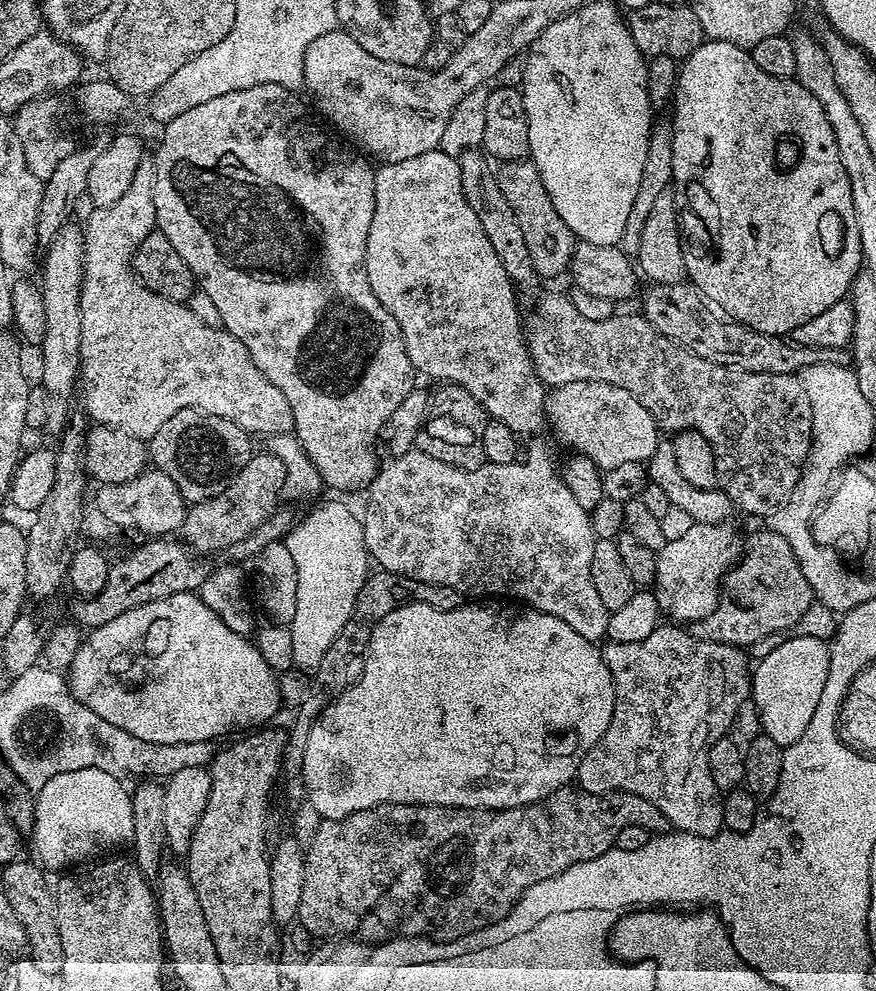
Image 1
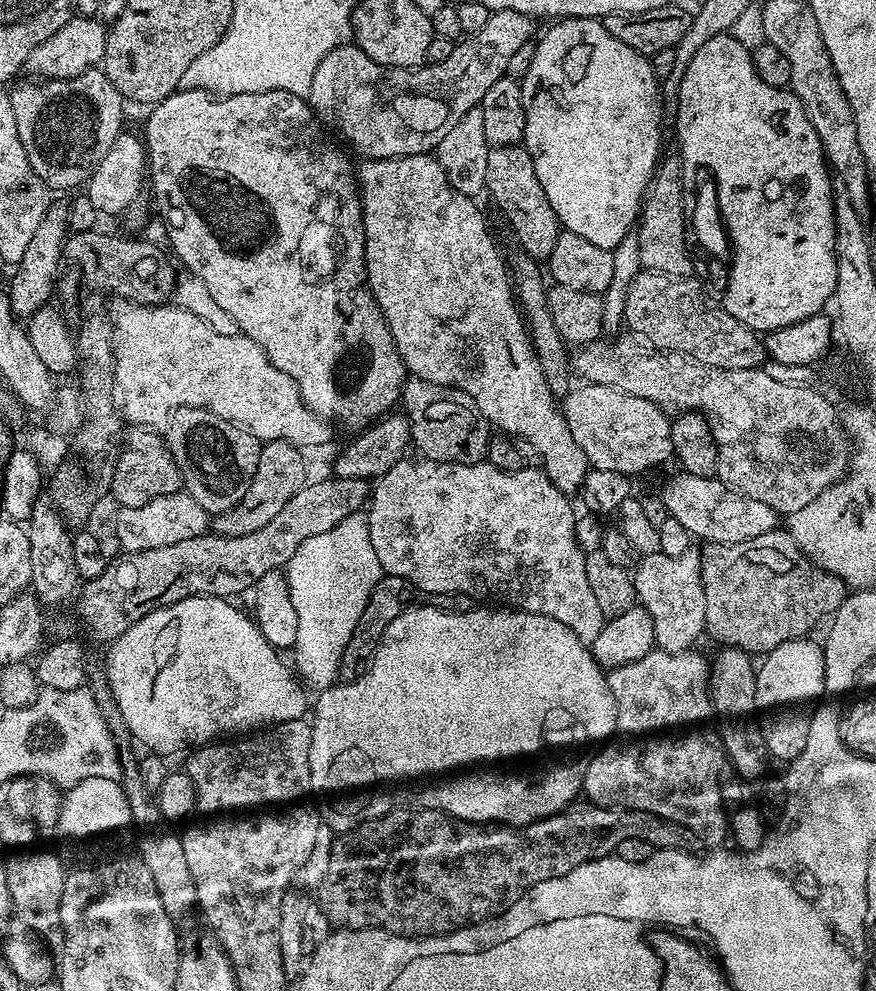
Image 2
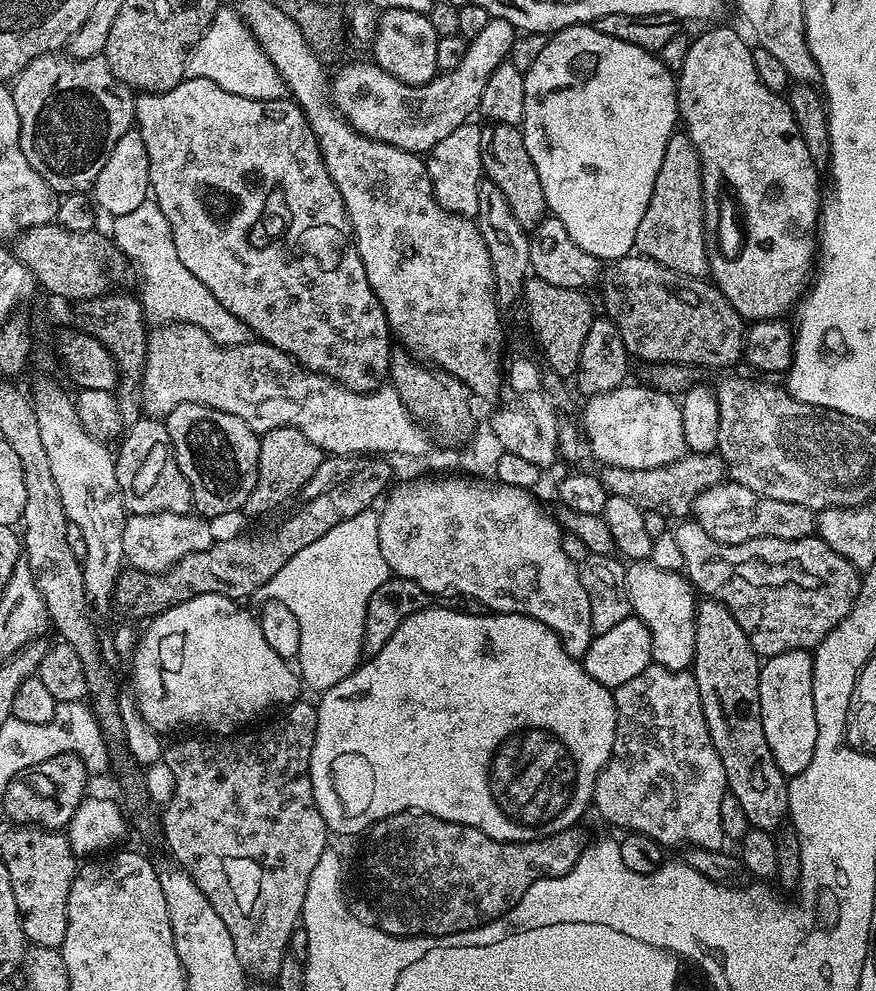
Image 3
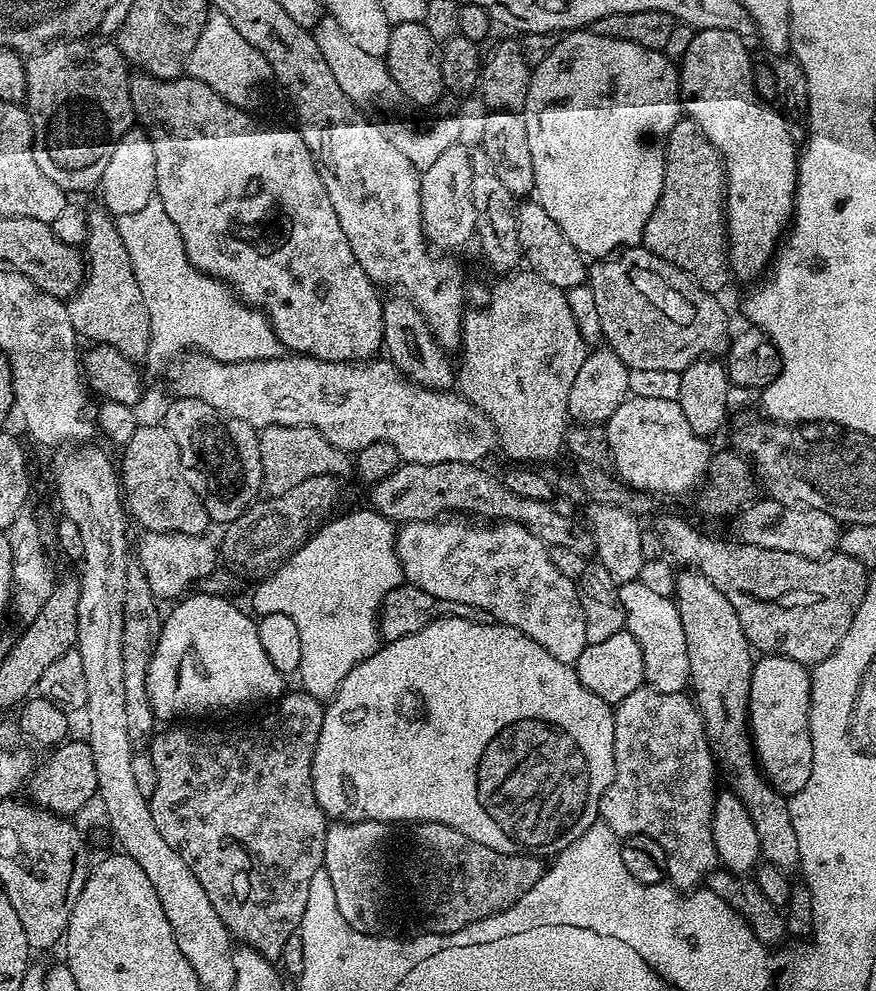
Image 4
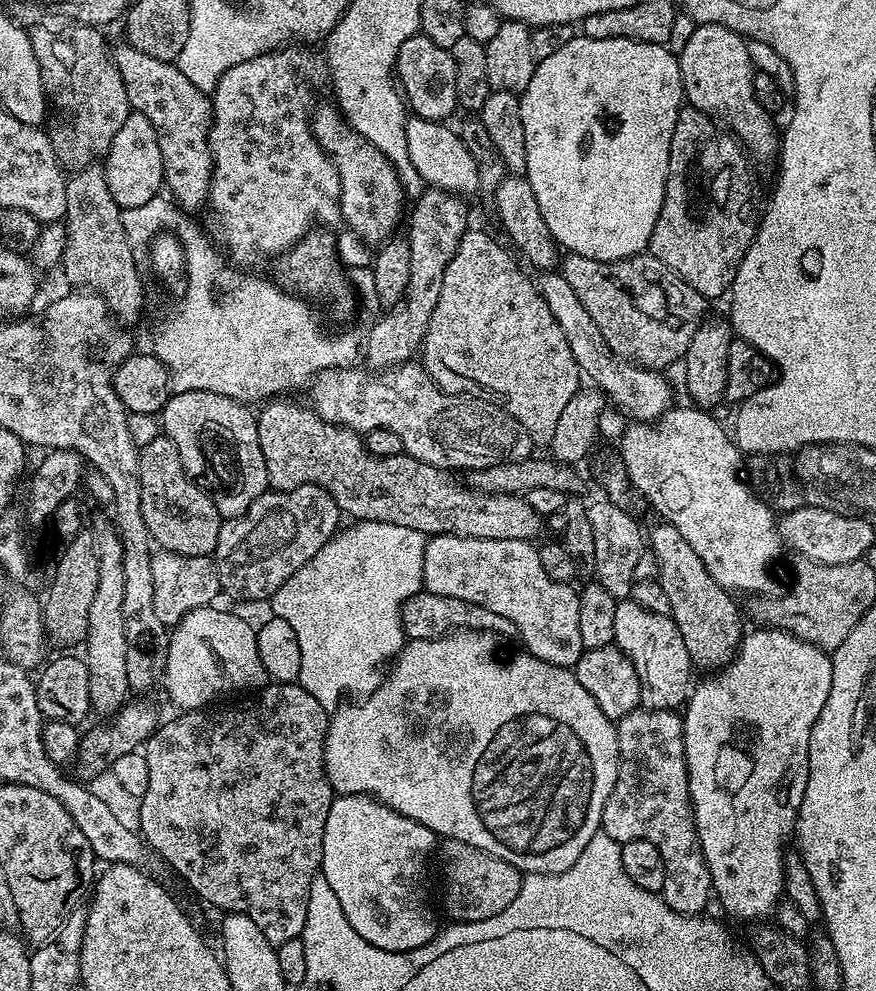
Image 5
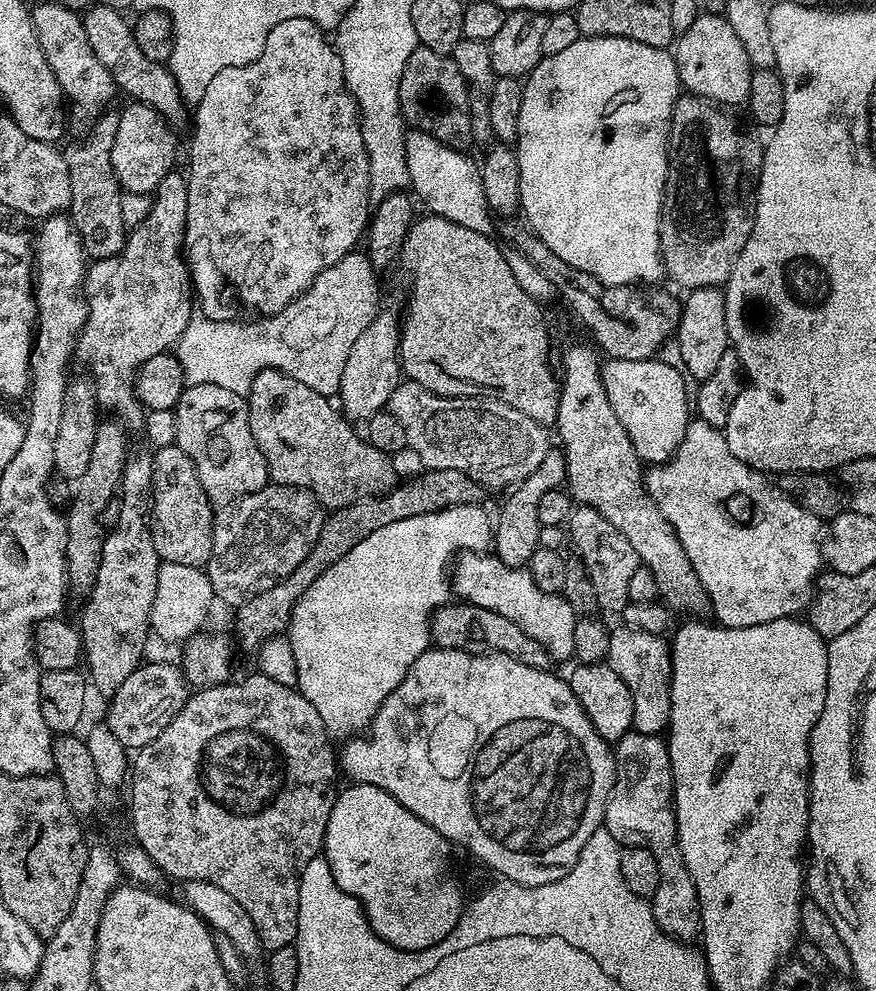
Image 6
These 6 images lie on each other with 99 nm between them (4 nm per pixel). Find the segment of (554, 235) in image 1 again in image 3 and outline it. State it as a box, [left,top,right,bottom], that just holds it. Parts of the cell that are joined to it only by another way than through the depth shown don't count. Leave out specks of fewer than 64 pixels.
[480,122,546,230]

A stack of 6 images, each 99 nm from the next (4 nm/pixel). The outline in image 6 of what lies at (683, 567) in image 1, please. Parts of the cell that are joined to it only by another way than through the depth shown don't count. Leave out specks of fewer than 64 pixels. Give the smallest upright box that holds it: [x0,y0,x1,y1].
[606,626,672,734]

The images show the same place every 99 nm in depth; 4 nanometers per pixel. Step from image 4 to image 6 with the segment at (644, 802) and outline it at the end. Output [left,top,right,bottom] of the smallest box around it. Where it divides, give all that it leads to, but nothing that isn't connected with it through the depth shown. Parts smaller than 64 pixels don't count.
[603,730,700,942]

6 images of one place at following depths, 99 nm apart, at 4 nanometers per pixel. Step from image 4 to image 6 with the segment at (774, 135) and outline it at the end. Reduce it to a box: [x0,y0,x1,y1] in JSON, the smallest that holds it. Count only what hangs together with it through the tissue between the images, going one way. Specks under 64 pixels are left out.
[674,14,753,106]

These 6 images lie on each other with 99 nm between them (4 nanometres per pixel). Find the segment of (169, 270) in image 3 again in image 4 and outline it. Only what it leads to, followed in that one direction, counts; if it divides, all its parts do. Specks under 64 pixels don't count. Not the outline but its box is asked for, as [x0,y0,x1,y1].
[116,198,281,364]

